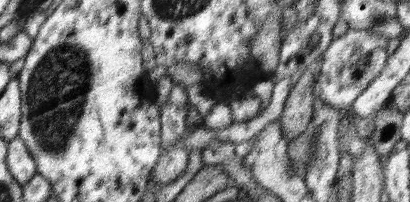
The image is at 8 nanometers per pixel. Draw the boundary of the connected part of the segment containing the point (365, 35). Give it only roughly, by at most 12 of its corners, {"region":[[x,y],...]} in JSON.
{"region":[[350,29],[321,54],[322,103],[343,112],[389,59],[389,39]]}

